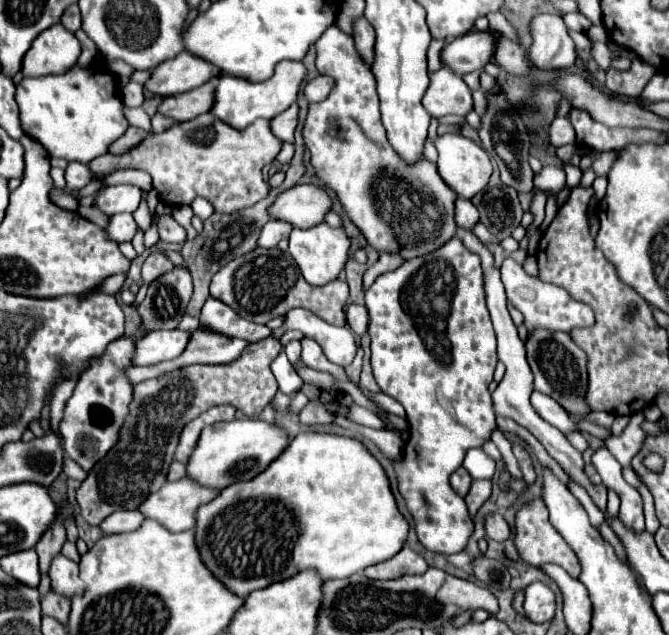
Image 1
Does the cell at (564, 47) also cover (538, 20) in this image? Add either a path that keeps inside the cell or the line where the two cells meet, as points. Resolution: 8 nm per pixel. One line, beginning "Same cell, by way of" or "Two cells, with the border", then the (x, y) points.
Same cell, by way of (565, 39)

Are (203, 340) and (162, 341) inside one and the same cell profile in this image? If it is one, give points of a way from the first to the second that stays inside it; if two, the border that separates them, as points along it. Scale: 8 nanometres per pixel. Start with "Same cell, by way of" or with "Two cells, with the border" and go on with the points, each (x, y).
Two cells, with the border (133, 365), (149, 366), (176, 359), (185, 350), (190, 339), (190, 332)

